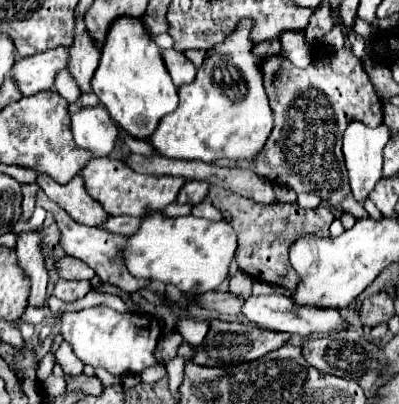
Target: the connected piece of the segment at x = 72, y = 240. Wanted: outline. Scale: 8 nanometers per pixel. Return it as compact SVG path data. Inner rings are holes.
M45 192L37 193L36 205L45 208L45 210L49 210L49 212L55 216L55 222L57 222L57 226L59 226L59 230L61 230L61 240L59 240L61 248L63 248L69 256L79 258L79 260L83 260L89 268L93 268L95 274L101 278L101 282L111 284L111 286L117 286L117 288L121 288L121 290L125 290L125 292L135 292L135 290L141 290L141 288L145 288L145 286L149 284L147 280L137 280L137 278L129 276L129 272L125 272L125 264L121 264L121 256L119 256L119 248L121 248L121 244L125 244L125 236L115 236L115 234L109 234L109 232L105 232L105 230L101 230L101 228L89 228L89 226L77 224L71 216L67 216L67 214L61 210L61 206L53 204L53 200L49 200L49 198L45 196Z

